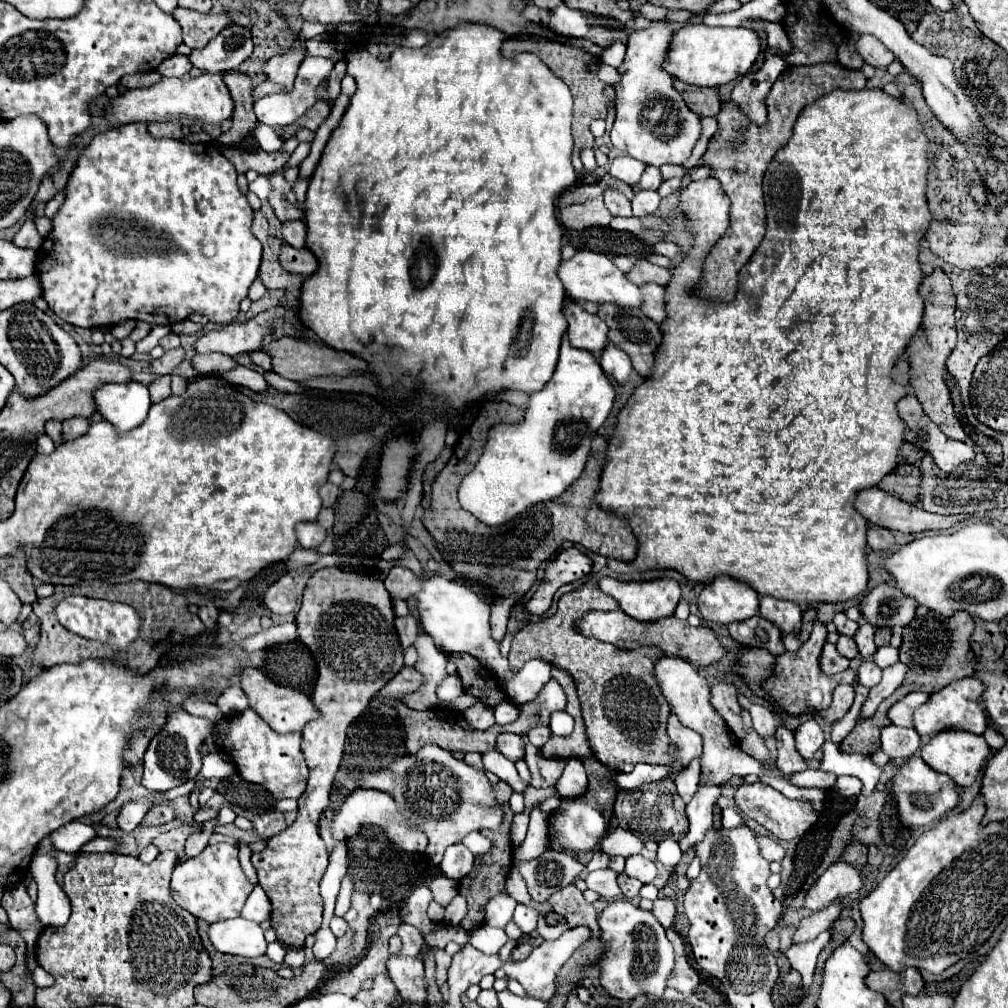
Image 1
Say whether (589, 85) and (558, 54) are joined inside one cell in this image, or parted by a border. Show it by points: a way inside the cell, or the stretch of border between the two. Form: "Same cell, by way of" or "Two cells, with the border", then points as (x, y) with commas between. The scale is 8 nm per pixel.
Same cell, by way of (570, 76)

